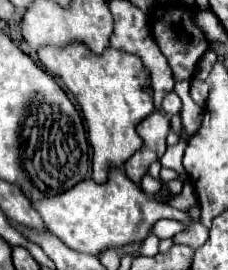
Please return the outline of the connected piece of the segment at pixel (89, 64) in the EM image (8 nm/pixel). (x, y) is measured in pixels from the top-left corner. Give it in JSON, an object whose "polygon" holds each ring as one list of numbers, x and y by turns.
{"polygon":[[74,42,74,46,42,46,38,58,46,72,60,78,80,104,94,150,92,180,106,182,106,168,120,166,142,146,142,138,134,128,154,110,152,88,142,60,114,48,106,48,102,54,90,54,82,42]]}

